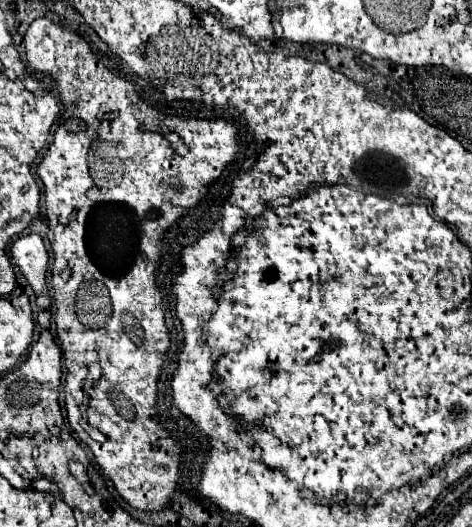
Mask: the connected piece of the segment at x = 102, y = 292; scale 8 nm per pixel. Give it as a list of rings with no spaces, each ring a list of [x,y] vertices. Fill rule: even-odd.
[[[38,18],[30,24],[30,28],[24,34],[24,48],[26,48],[26,64],[42,74],[50,74],[60,100],[62,100],[62,114],[60,114],[60,124],[58,130],[54,132],[54,142],[48,146],[48,150],[44,152],[42,162],[38,164],[36,172],[44,184],[44,200],[46,200],[46,216],[48,216],[48,240],[54,252],[54,268],[52,268],[52,288],[54,288],[54,300],[56,300],[56,334],[58,340],[62,344],[62,352],[64,352],[64,362],[66,362],[66,382],[64,382],[64,394],[66,394],[66,414],[68,414],[68,422],[72,426],[75,434],[92,450],[94,460],[104,478],[114,482],[114,487],[118,490],[118,494],[124,498],[124,502],[128,502],[134,508],[142,508],[142,510],[162,510],[176,488],[178,482],[178,464],[180,464],[180,446],[178,444],[162,444],[168,438],[168,432],[158,424],[158,416],[156,416],[156,382],[160,378],[162,372],[162,362],[166,360],[166,352],[170,348],[170,338],[168,338],[168,330],[166,330],[166,322],[164,322],[164,308],[162,308],[162,296],[160,296],[160,288],[156,284],[156,270],[160,266],[160,256],[162,256],[162,248],[160,248],[160,240],[162,234],[166,232],[166,228],[178,220],[182,214],[188,212],[188,208],[196,206],[198,200],[202,196],[206,196],[208,192],[208,184],[212,184],[220,172],[226,168],[226,164],[234,158],[234,154],[238,152],[238,140],[236,140],[236,126],[226,122],[226,120],[196,120],[196,118],[180,118],[180,116],[164,116],[158,110],[154,110],[152,106],[148,106],[142,96],[136,92],[134,84],[126,82],[124,78],[116,76],[112,70],[108,70],[102,62],[98,62],[98,58],[92,54],[90,46],[76,36],[74,32],[70,32],[64,26],[58,26],[46,18]],[[82,422],[88,422],[88,426],[98,428],[108,440],[98,442],[92,440],[88,430],[82,428]]]

